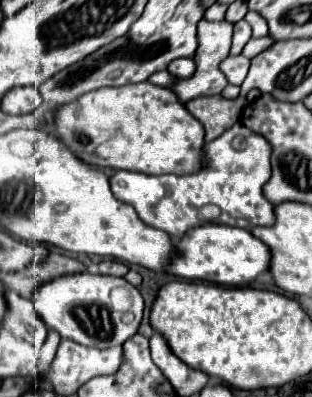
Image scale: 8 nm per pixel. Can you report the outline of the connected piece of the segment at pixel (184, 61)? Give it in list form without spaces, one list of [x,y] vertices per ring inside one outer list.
[[[181,58],[181,60],[173,60],[167,70],[180,78],[191,77],[196,70],[196,64],[193,59]]]

